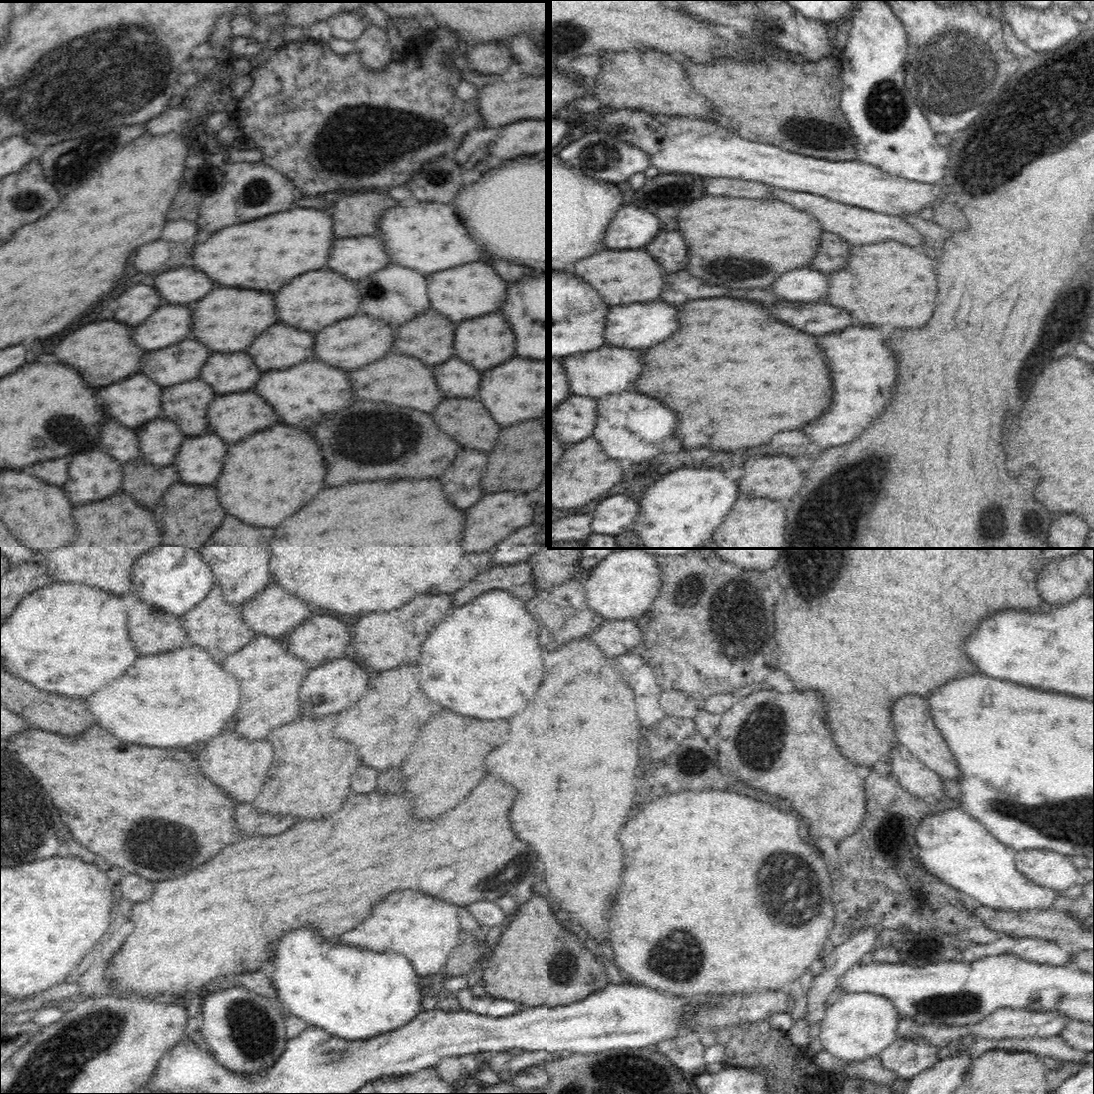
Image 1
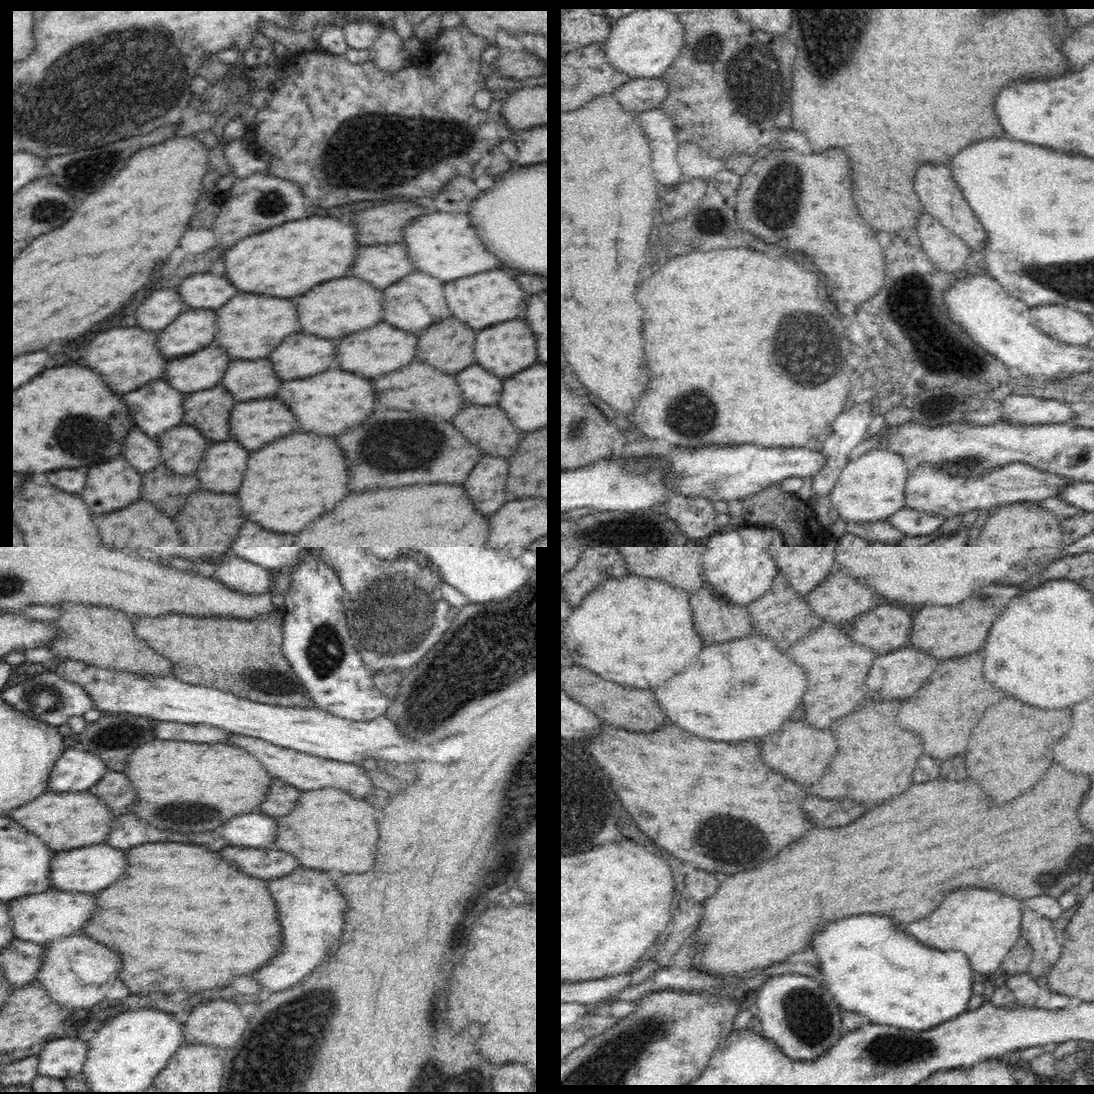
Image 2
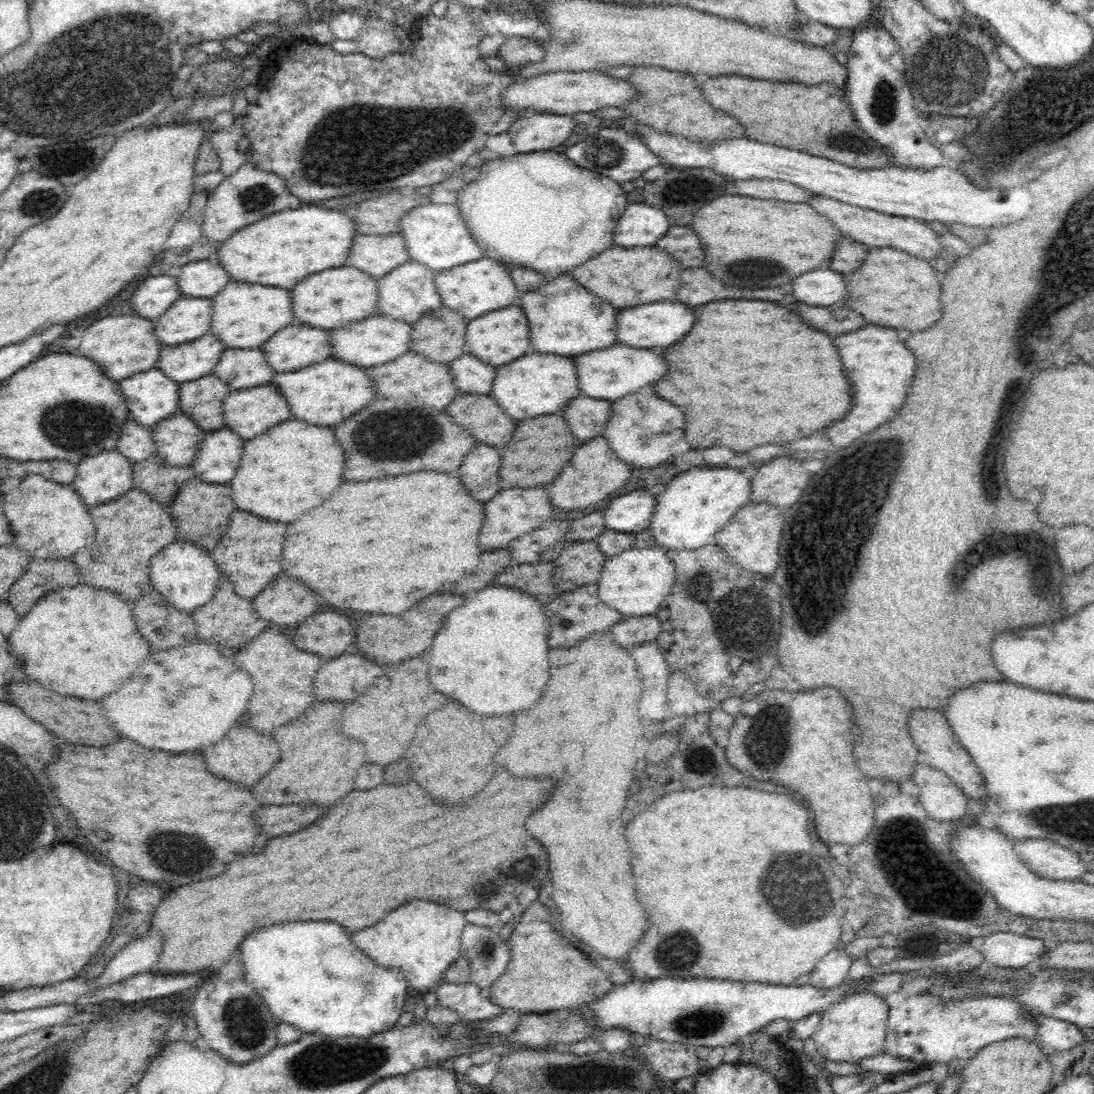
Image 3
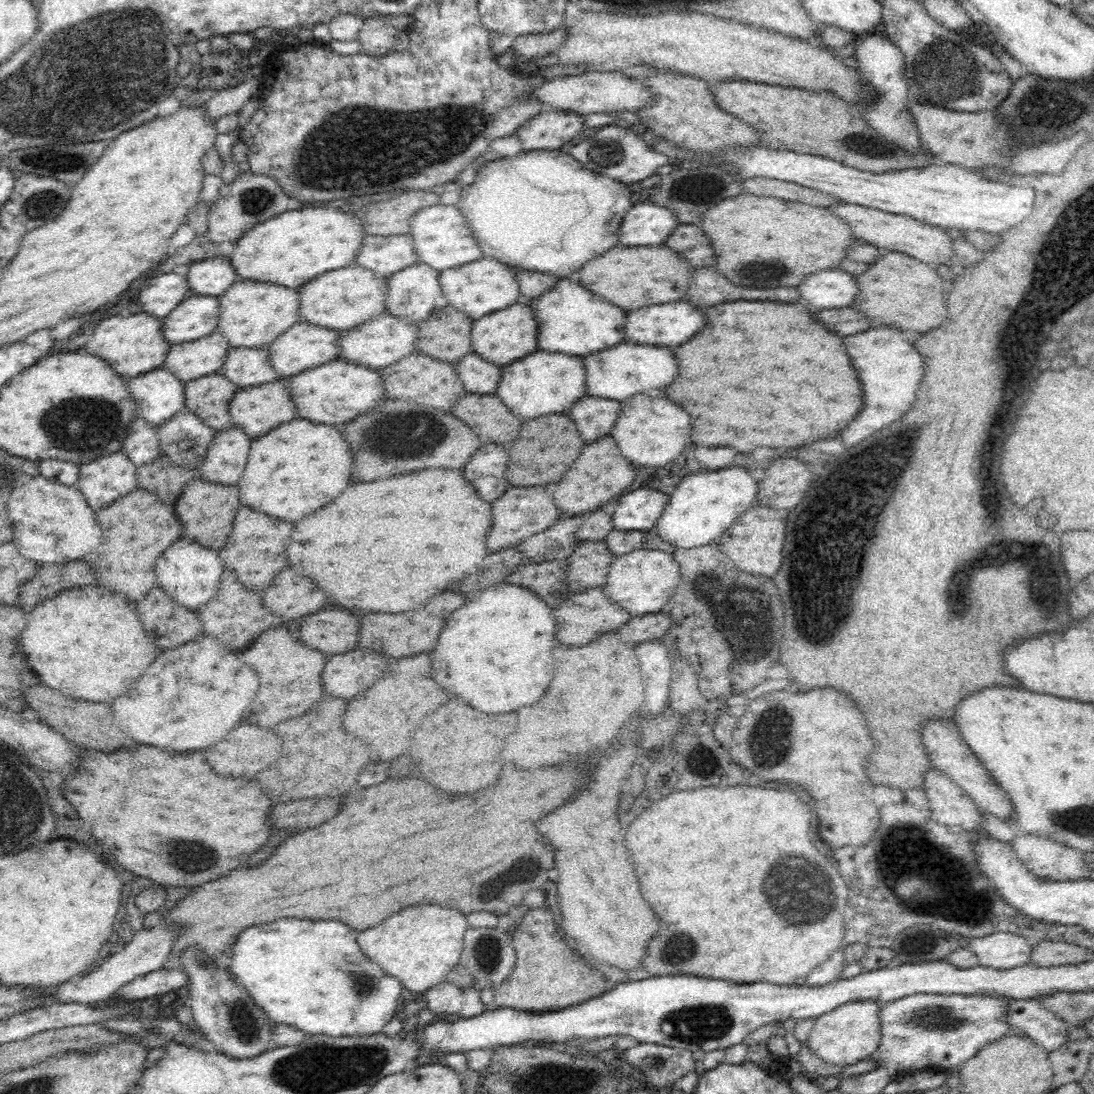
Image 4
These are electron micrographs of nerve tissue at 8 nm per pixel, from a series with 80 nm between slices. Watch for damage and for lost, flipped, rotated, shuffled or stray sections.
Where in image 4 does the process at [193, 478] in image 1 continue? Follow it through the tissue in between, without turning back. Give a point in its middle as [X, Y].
[226, 459]

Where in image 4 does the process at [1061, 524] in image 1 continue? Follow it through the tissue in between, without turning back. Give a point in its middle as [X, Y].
[1083, 552]

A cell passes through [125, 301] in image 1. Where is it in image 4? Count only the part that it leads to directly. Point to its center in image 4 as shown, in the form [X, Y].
[165, 293]

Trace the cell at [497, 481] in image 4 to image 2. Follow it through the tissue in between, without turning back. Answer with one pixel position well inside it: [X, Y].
[488, 485]

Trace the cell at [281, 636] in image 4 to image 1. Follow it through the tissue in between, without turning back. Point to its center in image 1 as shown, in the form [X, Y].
[270, 678]

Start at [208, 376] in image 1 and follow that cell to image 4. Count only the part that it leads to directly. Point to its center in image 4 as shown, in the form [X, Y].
[246, 368]

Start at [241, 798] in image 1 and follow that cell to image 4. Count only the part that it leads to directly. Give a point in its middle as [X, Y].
[248, 749]

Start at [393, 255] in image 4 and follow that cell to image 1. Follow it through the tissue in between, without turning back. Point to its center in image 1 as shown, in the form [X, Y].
[358, 258]

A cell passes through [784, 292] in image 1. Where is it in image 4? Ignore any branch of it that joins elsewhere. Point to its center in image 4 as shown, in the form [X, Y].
[834, 289]

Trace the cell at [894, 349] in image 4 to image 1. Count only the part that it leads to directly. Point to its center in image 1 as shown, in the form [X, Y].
[864, 371]

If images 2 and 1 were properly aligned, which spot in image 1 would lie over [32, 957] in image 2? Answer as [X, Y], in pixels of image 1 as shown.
[594, 413]

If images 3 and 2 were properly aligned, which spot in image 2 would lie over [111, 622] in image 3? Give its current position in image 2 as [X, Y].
[671, 613]

